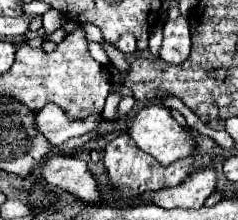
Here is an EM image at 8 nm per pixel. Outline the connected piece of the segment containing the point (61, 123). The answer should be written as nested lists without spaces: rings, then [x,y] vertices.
[[[47,103],[37,113],[37,127],[39,131],[49,139],[51,145],[61,145],[73,137],[81,137],[93,129],[97,129],[101,121],[101,115],[89,115],[87,119],[71,119],[67,113],[63,113],[61,107],[55,107],[53,103]]]

